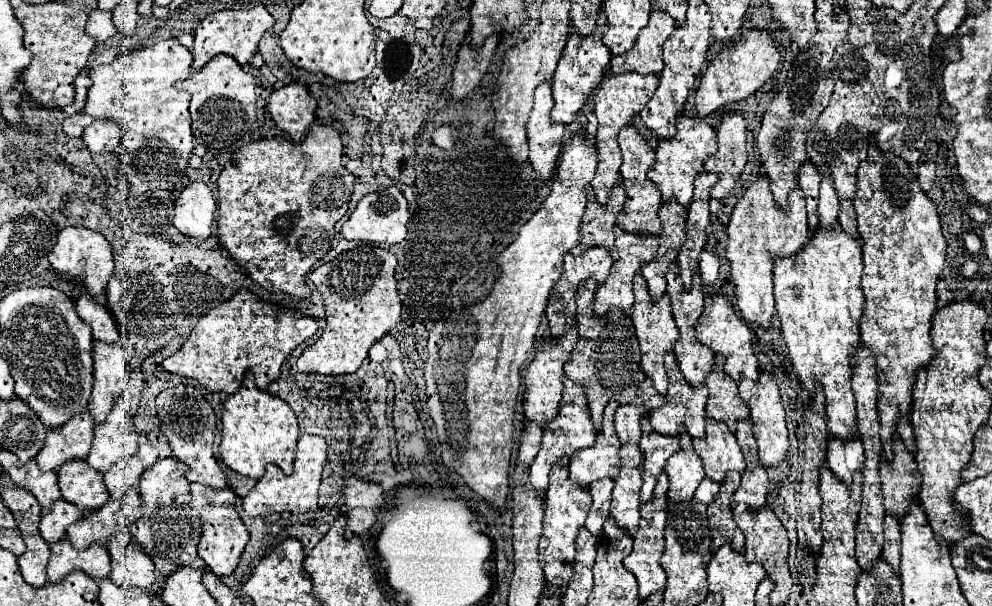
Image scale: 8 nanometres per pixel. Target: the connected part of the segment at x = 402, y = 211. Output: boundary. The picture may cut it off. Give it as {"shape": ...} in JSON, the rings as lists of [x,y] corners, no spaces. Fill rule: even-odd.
{"shape":[[[386,187],[382,191],[364,195],[356,209],[352,211],[350,219],[344,223],[342,227],[342,235],[348,241],[378,241],[378,243],[388,243],[388,245],[396,245],[406,237],[406,223],[410,219],[410,211],[408,211],[408,203],[402,195],[402,191],[398,187]]]}

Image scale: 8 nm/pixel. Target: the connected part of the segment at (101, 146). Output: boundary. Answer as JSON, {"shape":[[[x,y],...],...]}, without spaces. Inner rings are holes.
{"shape":[[[94,121],[84,129],[84,143],[90,153],[112,153],[120,145],[120,129],[112,121]]]}

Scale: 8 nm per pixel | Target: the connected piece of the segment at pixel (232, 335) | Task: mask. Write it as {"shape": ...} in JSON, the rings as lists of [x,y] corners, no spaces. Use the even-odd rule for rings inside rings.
{"shape":[[[242,289],[200,317],[182,349],[164,359],[162,365],[168,373],[196,379],[210,393],[236,393],[246,371],[254,373],[258,389],[266,391],[268,385],[280,377],[282,361],[290,351],[312,337],[316,329],[318,325],[312,317],[294,309],[278,309],[248,289]]]}

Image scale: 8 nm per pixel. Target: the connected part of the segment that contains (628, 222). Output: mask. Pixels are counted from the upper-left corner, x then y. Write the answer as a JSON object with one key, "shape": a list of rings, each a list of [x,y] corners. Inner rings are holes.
{"shape":[[[626,125],[620,129],[618,143],[622,149],[620,173],[624,179],[624,193],[626,193],[624,209],[618,213],[618,225],[626,231],[634,231],[634,233],[642,233],[642,235],[660,235],[662,225],[660,225],[658,209],[662,205],[662,195],[646,177],[648,169],[654,163],[654,151],[650,149],[650,145],[644,141],[644,137],[632,125]]]}

